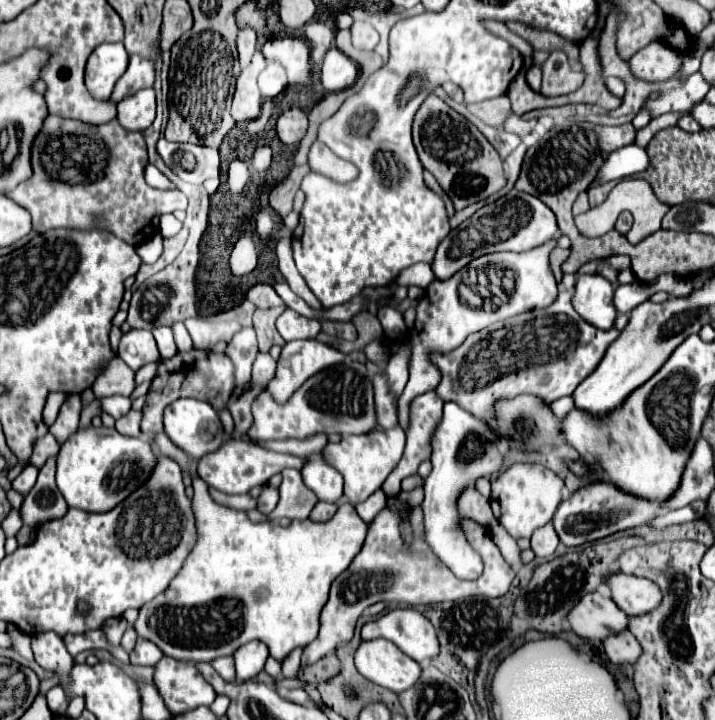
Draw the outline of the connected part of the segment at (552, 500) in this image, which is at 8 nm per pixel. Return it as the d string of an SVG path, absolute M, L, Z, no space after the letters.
M512 464L502 474L492 480L492 510L500 524L510 532L514 538L530 538L532 530L548 524L562 502L564 482L552 470L544 468L542 464Z

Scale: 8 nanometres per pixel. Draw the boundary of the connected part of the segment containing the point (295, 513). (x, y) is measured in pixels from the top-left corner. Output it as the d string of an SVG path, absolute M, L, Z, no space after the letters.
M284 470L284 480L280 484L280 502L268 514L268 520L288 518L288 520L306 520L318 498L304 486L302 474L298 470Z

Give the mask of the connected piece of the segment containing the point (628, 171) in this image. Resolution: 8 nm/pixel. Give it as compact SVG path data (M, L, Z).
M636 144L624 146L616 152L612 152L604 164L602 170L598 172L596 180L602 180L602 184L612 182L612 180L620 180L632 174L642 172L644 168L648 168L648 154L644 148L638 148Z

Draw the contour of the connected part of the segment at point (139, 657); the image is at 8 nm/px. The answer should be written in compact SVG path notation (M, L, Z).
M144 638L136 640L134 650L130 652L130 662L140 664L140 666L156 666L156 662L162 658L162 650Z

